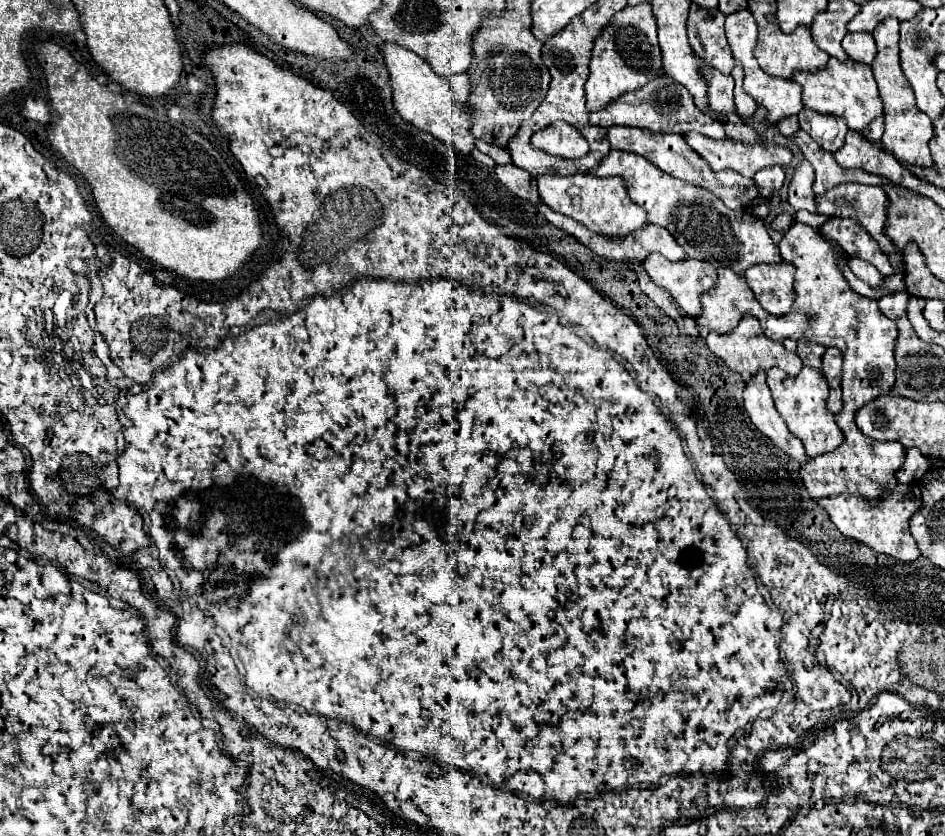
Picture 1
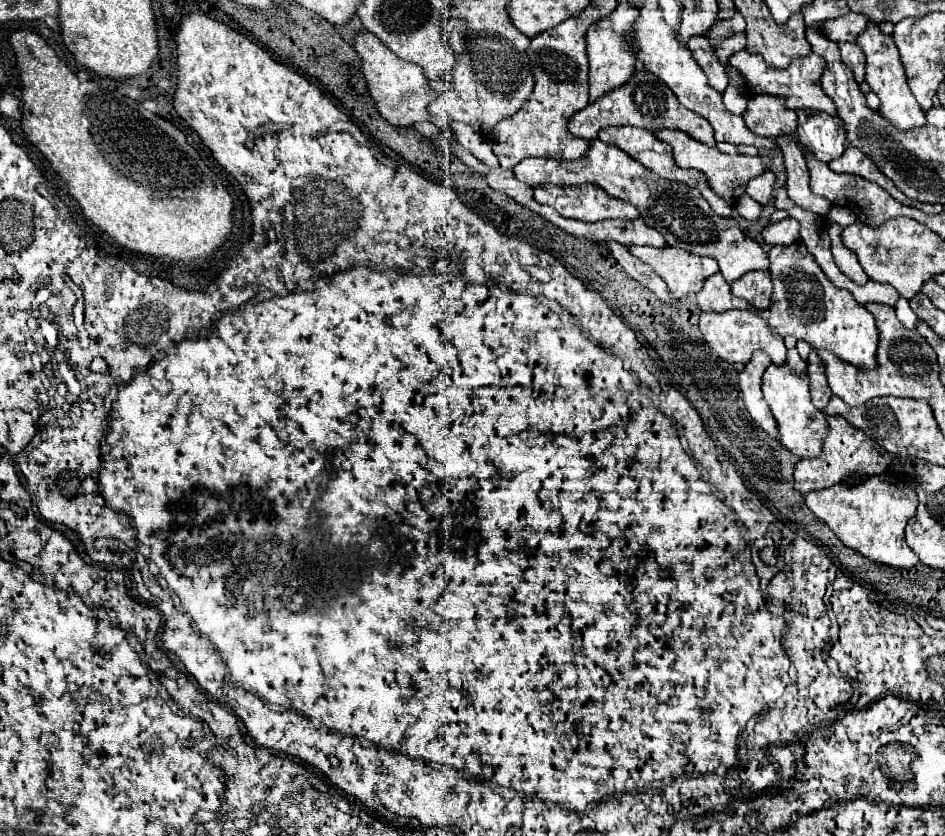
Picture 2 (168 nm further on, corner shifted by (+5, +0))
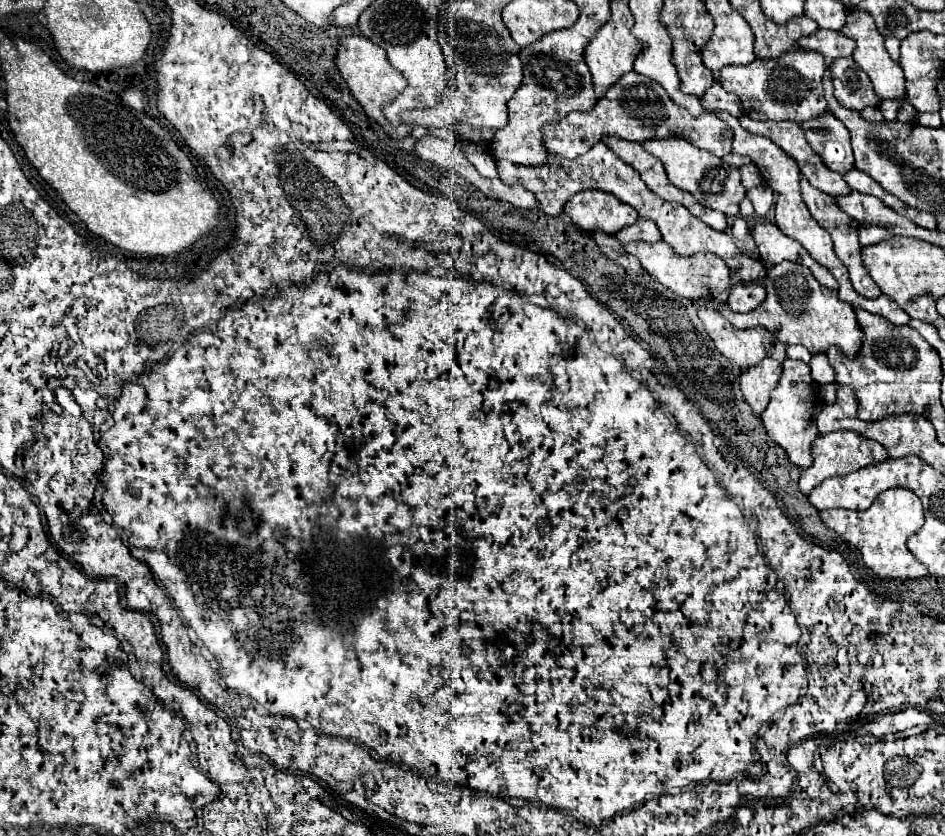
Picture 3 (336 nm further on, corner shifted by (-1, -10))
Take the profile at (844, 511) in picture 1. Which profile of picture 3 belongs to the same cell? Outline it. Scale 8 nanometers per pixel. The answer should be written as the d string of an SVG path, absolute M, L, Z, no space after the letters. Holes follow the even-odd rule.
M891 488L879 493L873 505L865 511L851 509L827 509L821 511L823 523L839 533L853 549L861 551L865 565L877 573L879 579L915 579L927 575L925 565L917 563L907 549L907 539L923 525L921 501L913 491L905 488Z

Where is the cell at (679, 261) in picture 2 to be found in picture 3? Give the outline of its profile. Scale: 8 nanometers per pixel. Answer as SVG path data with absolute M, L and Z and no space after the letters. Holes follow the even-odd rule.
M665 241L659 243L627 243L625 251L635 255L643 269L655 277L661 285L669 287L681 297L687 299L715 299L731 287L731 269L713 253L695 253L695 255L677 255Z

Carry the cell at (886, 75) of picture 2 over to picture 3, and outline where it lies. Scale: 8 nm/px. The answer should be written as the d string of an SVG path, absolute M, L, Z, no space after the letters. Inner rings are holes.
M849 9L847 11L847 23L845 27L841 29L841 33L845 33L847 37L855 39L857 47L853 51L853 59L861 65L861 69L869 75L871 83L873 83L873 89L877 93L879 99L893 99L893 101L899 101L901 107L897 111L897 121L901 123L911 123L911 125L919 125L919 113L917 109L911 107L911 103L907 101L907 91L905 91L905 75L903 75L903 69L897 61L893 61L883 45L883 37L879 35L877 27L875 27L875 21L869 13L865 11L859 11L859 9Z

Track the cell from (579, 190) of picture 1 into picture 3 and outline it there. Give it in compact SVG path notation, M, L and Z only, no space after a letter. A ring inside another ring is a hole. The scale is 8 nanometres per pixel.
M581 191L573 195L573 199L565 203L563 213L569 215L573 225L581 227L587 233L601 229L609 235L627 225L633 225L639 219L633 207L603 191Z

